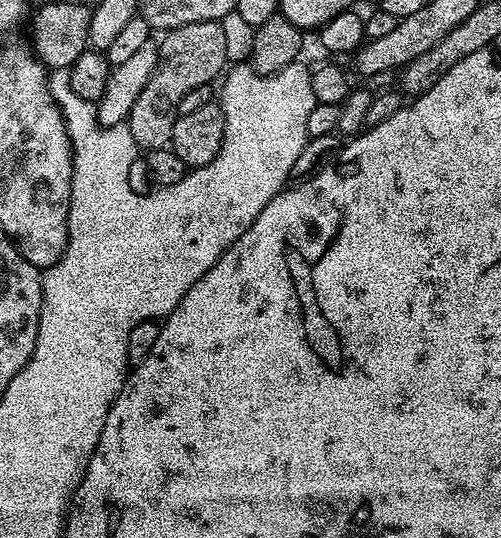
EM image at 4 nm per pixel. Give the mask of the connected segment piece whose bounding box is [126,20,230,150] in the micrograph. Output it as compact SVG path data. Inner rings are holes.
M219 20L190 22L186 26L165 31L163 36L164 41L158 44L158 66L154 66L154 74L150 82L146 82L146 90L138 94L138 102L134 102L134 110L130 110L126 121L140 150L167 148L171 145L174 122L180 115L182 98L186 98L192 88L211 85L211 80L220 71L225 71L224 63L228 60L230 42L223 36Z

